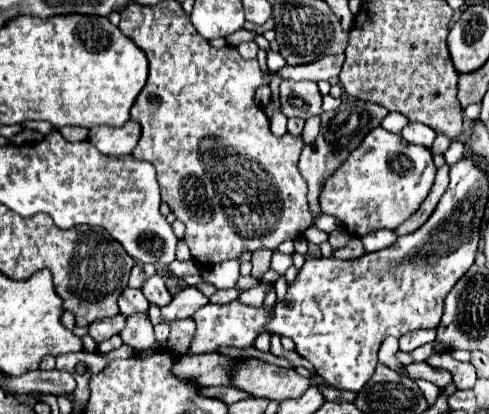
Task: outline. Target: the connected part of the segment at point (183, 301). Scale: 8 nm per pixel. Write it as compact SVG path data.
M185 287L171 299L171 303L161 309L161 317L165 323L171 323L175 319L187 319L195 313L197 307L203 307L205 303L209 303L209 298L201 291L197 291L195 287Z

